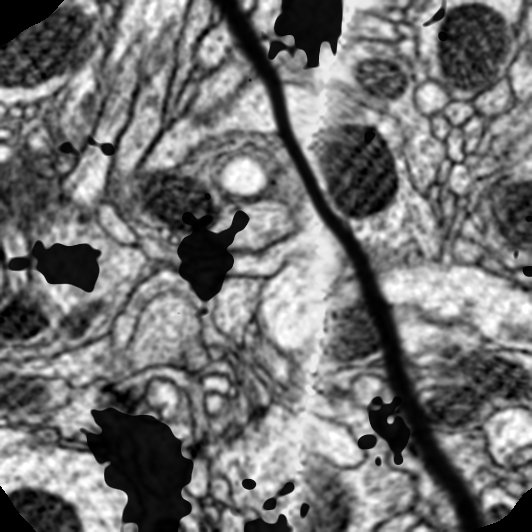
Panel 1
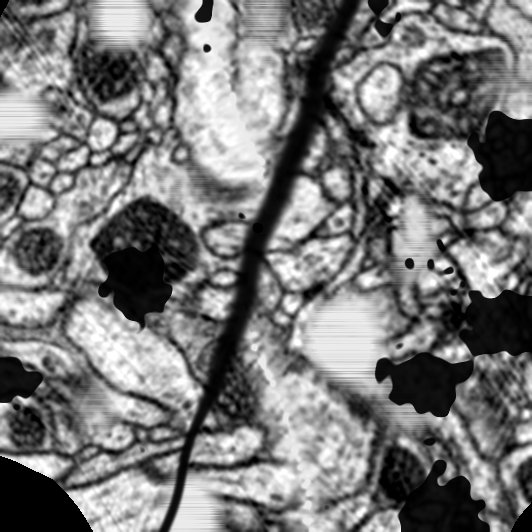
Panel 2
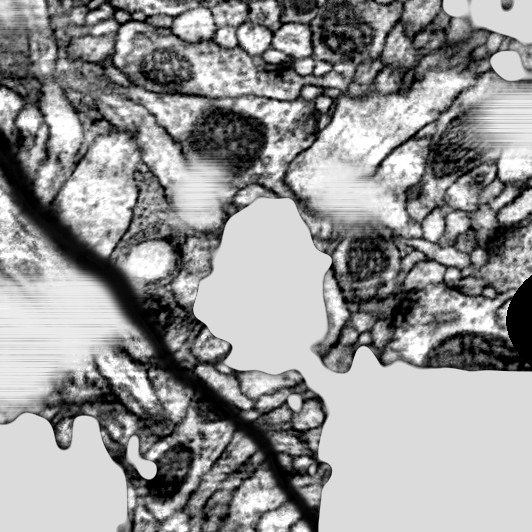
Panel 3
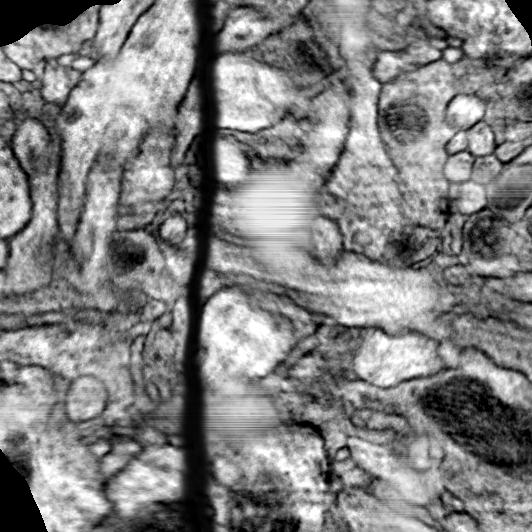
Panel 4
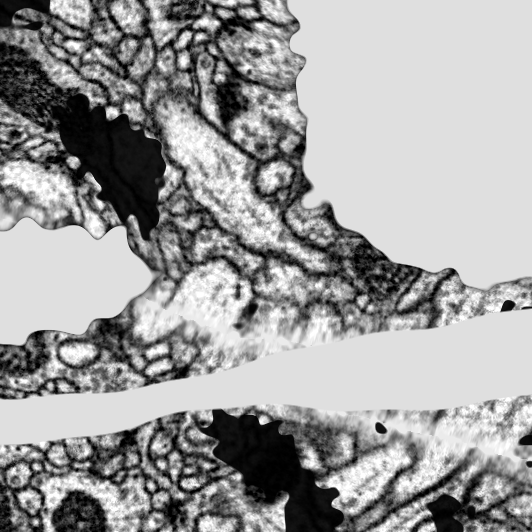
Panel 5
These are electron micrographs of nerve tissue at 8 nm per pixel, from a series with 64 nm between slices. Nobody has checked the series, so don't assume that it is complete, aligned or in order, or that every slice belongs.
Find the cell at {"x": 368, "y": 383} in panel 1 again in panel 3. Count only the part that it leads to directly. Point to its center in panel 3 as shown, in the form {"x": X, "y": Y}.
{"x": 425, "y": 274}

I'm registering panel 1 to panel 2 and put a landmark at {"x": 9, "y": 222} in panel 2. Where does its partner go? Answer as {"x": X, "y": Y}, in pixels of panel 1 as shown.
{"x": 425, "y": 68}

